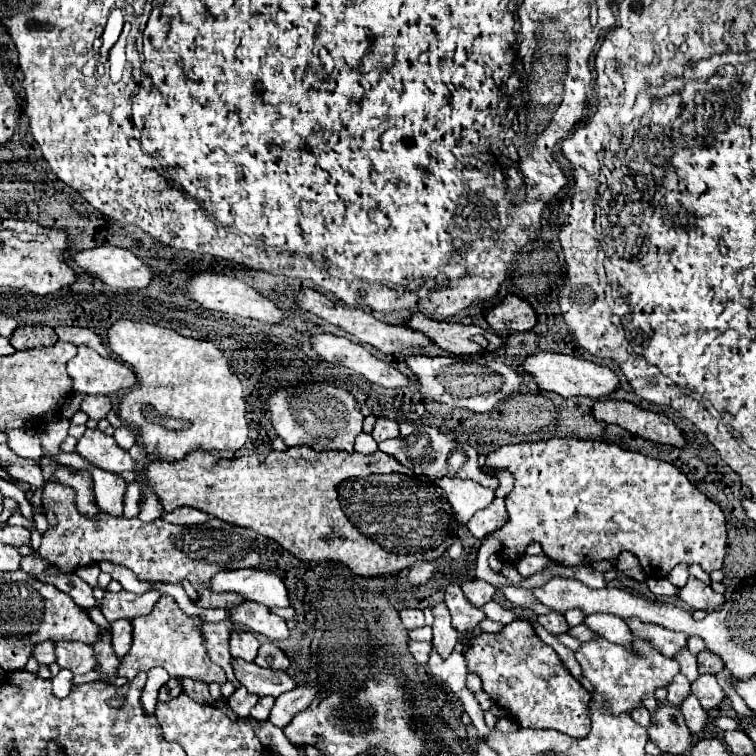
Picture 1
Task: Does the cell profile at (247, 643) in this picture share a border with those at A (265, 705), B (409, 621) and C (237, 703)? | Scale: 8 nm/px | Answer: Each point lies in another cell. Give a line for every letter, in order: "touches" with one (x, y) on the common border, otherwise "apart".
A: apart
B: apart
C: apart

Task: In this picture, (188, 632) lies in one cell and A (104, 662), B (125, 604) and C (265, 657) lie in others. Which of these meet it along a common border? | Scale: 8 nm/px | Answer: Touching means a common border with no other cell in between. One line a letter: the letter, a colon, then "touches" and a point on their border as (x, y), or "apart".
A: touches (118, 666)
B: touches (151, 611)
C: apart

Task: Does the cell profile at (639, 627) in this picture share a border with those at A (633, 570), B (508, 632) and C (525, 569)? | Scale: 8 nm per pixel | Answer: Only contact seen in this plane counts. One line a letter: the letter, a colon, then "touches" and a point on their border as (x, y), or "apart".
A: apart
B: apart
C: apart

